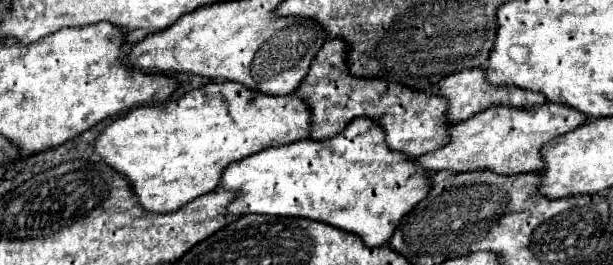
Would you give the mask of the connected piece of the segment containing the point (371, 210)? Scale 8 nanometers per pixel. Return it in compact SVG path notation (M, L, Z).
M356 118L340 136L334 136L332 140L316 142L306 138L280 148L266 148L244 160L232 162L222 172L218 188L236 194L236 200L226 206L226 214L268 214L318 220L360 236L366 246L384 246L390 240L400 218L408 214L422 200L424 194L428 194L430 186L426 172L416 168L410 158L402 156L400 152L388 150L384 142L384 132L380 126L376 126L376 122Z

